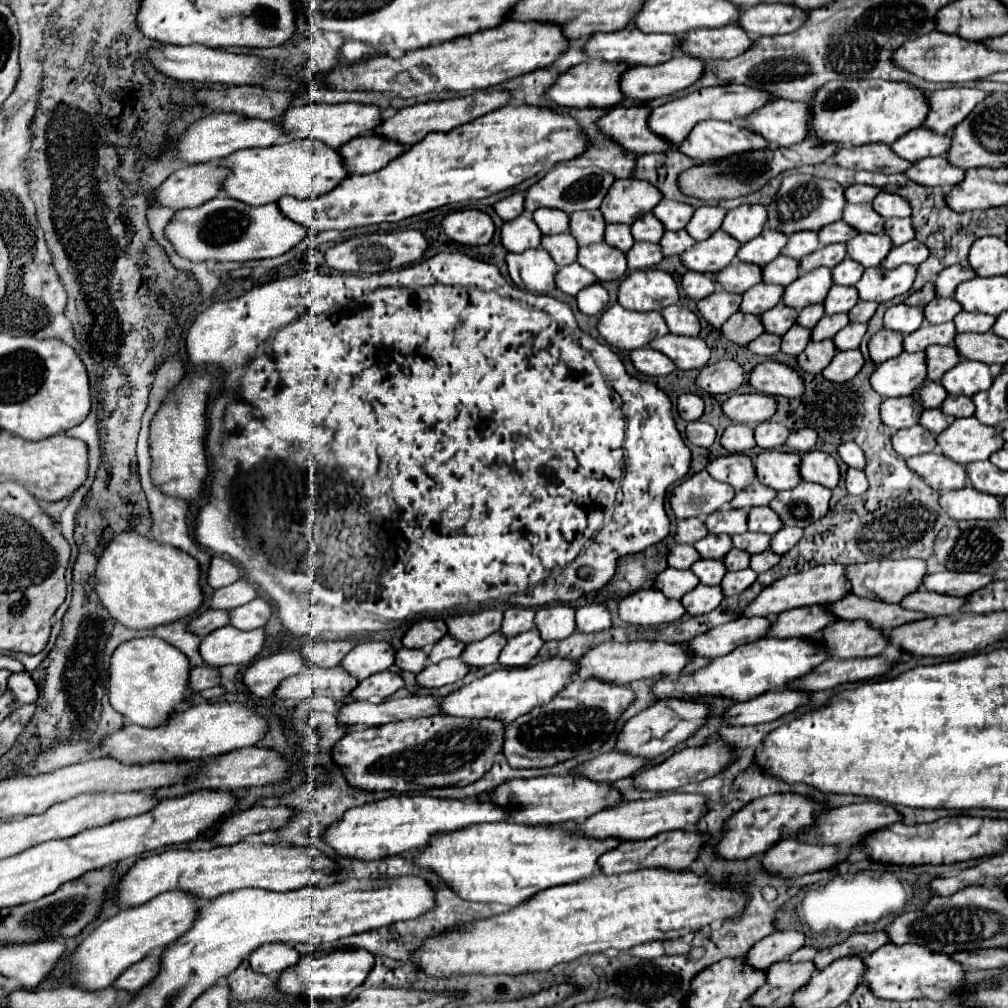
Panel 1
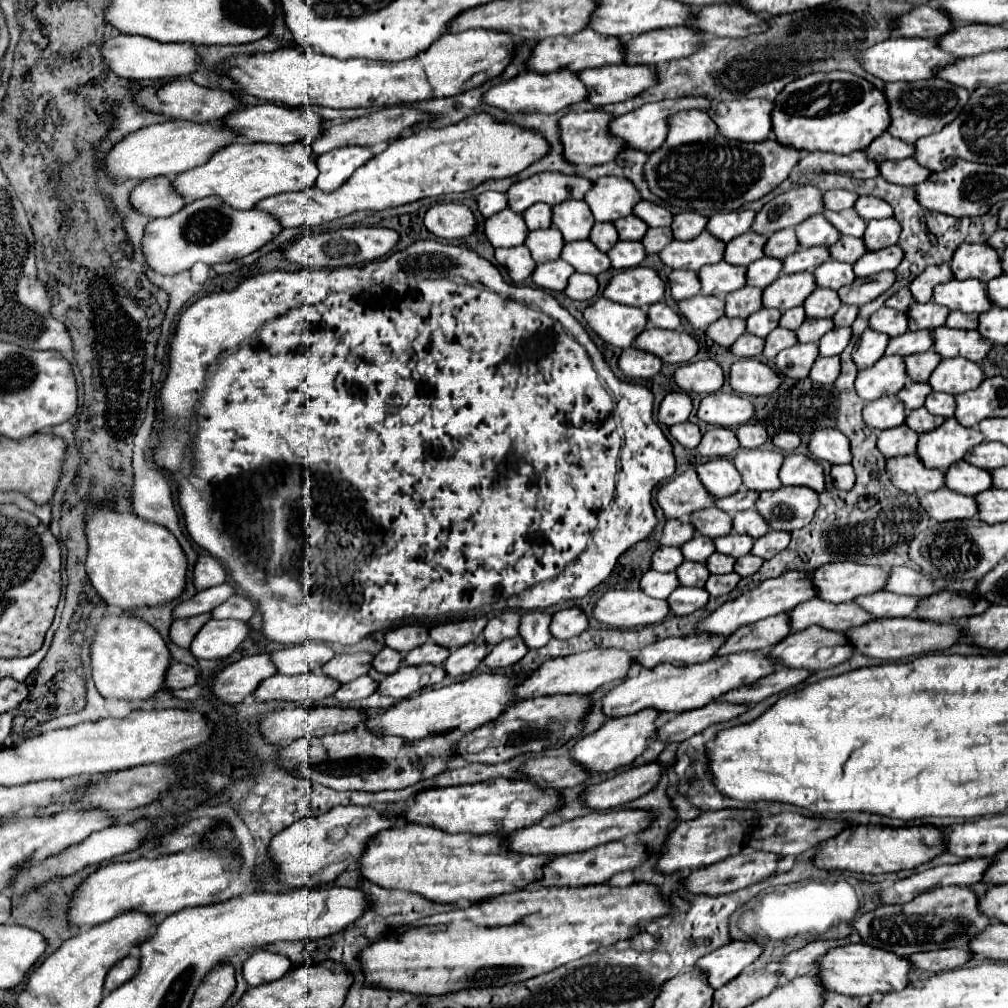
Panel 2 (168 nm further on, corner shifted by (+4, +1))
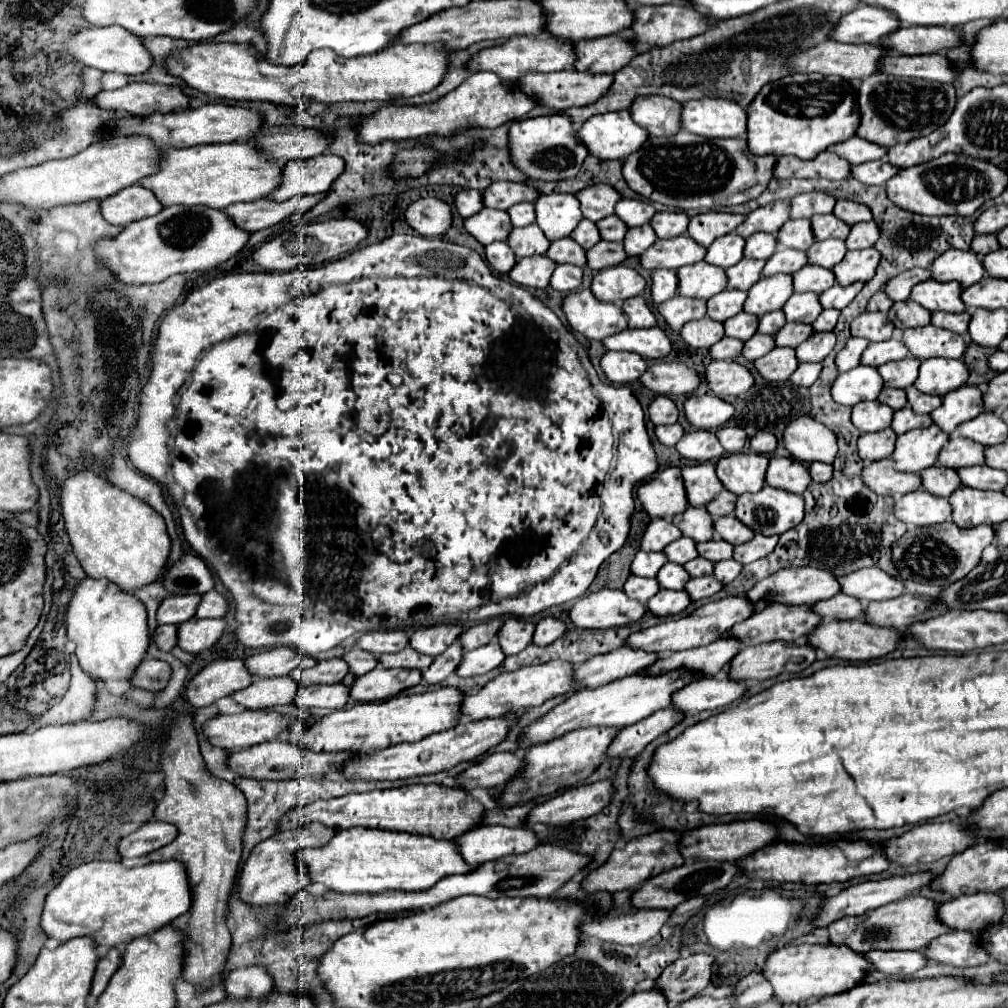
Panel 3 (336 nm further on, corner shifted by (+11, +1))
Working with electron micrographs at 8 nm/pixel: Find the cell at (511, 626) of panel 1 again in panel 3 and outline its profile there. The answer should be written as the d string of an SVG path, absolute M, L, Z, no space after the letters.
M490 619L490 621L476 623L476 625L468 627L462 633L462 637L458 637L458 643L462 645L464 651L472 651L472 649L478 649L482 645L488 645L496 637L500 625L502 625L500 619Z

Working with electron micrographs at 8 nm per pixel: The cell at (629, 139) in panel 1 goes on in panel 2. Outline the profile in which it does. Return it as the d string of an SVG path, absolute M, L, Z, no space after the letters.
M593 109L593 111L583 111L583 113L571 111L569 115L565 115L559 127L561 127L561 141L565 145L567 161L575 165L601 165L601 163L613 161L623 149L627 149L625 141L621 137L615 137L609 129L613 119L615 117L603 109Z

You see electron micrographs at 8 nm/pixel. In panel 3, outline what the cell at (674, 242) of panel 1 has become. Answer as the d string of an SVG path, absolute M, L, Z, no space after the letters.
M640 225L640 227L628 229L622 243L624 243L626 255L632 257L632 255L640 255L642 251L646 251L654 241L656 241L656 235L652 233L650 225Z

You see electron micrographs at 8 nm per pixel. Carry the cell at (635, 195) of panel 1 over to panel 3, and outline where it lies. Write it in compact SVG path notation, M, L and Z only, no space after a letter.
M600 183L600 185L590 185L582 191L578 191L576 199L580 201L582 215L596 223L596 221L612 215L616 201L622 199L622 197L614 187Z

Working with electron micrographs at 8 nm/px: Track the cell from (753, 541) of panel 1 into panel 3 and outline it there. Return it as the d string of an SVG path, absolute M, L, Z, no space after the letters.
M712 539L712 541L706 541L706 543L698 543L696 545L696 551L700 557L712 561L712 563L718 563L718 561L724 561L724 559L732 559L732 545L722 541L722 539Z

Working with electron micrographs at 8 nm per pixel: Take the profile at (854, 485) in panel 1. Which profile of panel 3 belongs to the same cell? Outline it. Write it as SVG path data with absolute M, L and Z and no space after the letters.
M816 461L816 463L810 463L808 473L810 473L812 481L822 483L822 481L828 481L828 479L832 477L832 465L828 465L828 463L818 463L818 461Z

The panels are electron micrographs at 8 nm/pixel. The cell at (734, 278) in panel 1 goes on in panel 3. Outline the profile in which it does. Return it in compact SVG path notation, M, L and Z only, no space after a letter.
M698 261L678 269L678 295L710 299L726 287L726 273L716 265Z

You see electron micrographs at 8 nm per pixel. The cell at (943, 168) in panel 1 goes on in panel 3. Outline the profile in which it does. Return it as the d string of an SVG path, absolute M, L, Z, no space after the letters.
M880 159L850 167L850 175L864 185L886 183L890 177L894 177L894 173L898 173L898 169L894 165L890 165L888 161L880 161Z

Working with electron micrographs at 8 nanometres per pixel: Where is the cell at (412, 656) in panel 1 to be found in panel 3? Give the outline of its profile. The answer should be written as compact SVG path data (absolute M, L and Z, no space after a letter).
M350 649L342 655L342 659L348 663L350 667L350 673L352 675L362 675L362 673L368 673L370 669L374 669L378 665L376 657L372 653L366 653L366 651L360 651L360 649Z

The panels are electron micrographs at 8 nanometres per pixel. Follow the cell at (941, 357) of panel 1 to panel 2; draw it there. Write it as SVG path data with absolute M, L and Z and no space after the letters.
M935 349L905 357L905 365L907 365L909 377L913 381L919 381L919 383L925 383L939 363L941 363L941 355L935 353Z

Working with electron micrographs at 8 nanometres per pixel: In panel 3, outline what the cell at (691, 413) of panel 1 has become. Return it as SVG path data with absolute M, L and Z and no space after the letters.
M662 395L650 403L648 415L654 425L670 425L670 423L678 421L678 409L676 409L674 401L668 397L662 397Z

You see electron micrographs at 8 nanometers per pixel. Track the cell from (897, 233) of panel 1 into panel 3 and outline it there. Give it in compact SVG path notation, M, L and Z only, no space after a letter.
M874 221L852 225L850 235L846 237L846 249L866 249L872 247L878 239L878 225Z

